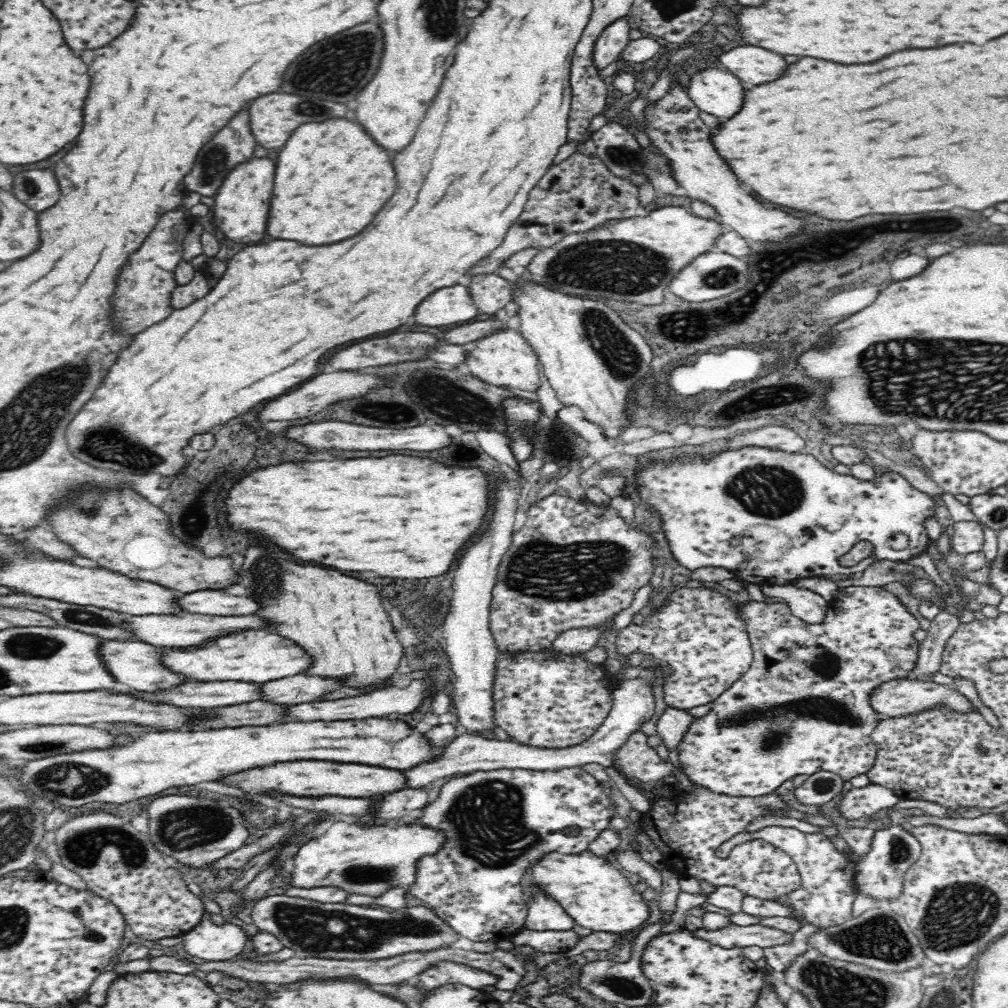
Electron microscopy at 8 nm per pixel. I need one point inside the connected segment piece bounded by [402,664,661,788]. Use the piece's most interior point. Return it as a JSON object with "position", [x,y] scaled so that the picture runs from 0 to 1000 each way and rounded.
{"position":[627,695]}

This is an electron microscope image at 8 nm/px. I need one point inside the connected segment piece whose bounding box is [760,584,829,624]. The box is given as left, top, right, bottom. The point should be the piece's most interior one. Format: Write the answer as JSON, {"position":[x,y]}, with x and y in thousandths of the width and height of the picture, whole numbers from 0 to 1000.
{"position":[802,601]}

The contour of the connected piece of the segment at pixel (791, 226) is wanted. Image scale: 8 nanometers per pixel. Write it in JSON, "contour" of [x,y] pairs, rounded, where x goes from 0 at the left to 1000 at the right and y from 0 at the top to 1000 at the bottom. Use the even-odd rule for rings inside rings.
{"contour":[[[672,71],[667,72],[664,89],[653,99],[643,101],[639,109],[638,130],[645,143],[661,156],[665,164],[665,172],[671,178],[675,192],[687,198],[696,198],[710,206],[710,210],[718,216],[718,222],[724,224],[736,236],[743,240],[774,240],[780,234],[798,226],[798,220],[778,208],[760,206],[756,200],[750,200],[746,192],[742,192],[724,171],[720,161],[710,153],[704,143],[704,127],[692,116],[694,109],[681,92]]]}

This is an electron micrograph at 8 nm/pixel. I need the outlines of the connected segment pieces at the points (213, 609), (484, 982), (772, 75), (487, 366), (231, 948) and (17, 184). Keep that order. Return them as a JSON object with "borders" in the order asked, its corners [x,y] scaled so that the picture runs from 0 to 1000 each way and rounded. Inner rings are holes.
{"borders":[[[[197,585],[176,594],[177,605],[216,611],[242,611],[252,609],[254,597],[243,591],[229,591],[216,585]]],[[[435,952],[429,958],[421,960],[412,971],[407,973],[419,986],[423,986],[436,978],[443,976],[456,976],[469,981],[479,981],[480,978],[492,976],[492,968],[484,963],[468,960],[463,956]]],[[[732,45],[712,55],[712,60],[736,81],[748,85],[770,79],[782,67],[774,54],[756,50],[752,46]]],[[[506,325],[492,327],[489,331],[469,338],[469,347],[460,355],[459,366],[476,377],[490,383],[501,384],[516,390],[529,391],[536,384],[534,354],[516,329]]],[[[203,905],[200,913],[181,928],[182,945],[204,953],[228,952],[240,944],[246,931],[240,920],[231,916],[214,919]]],[[[20,169],[14,175],[14,192],[36,210],[54,204],[60,196],[58,181],[50,169]]]]}

